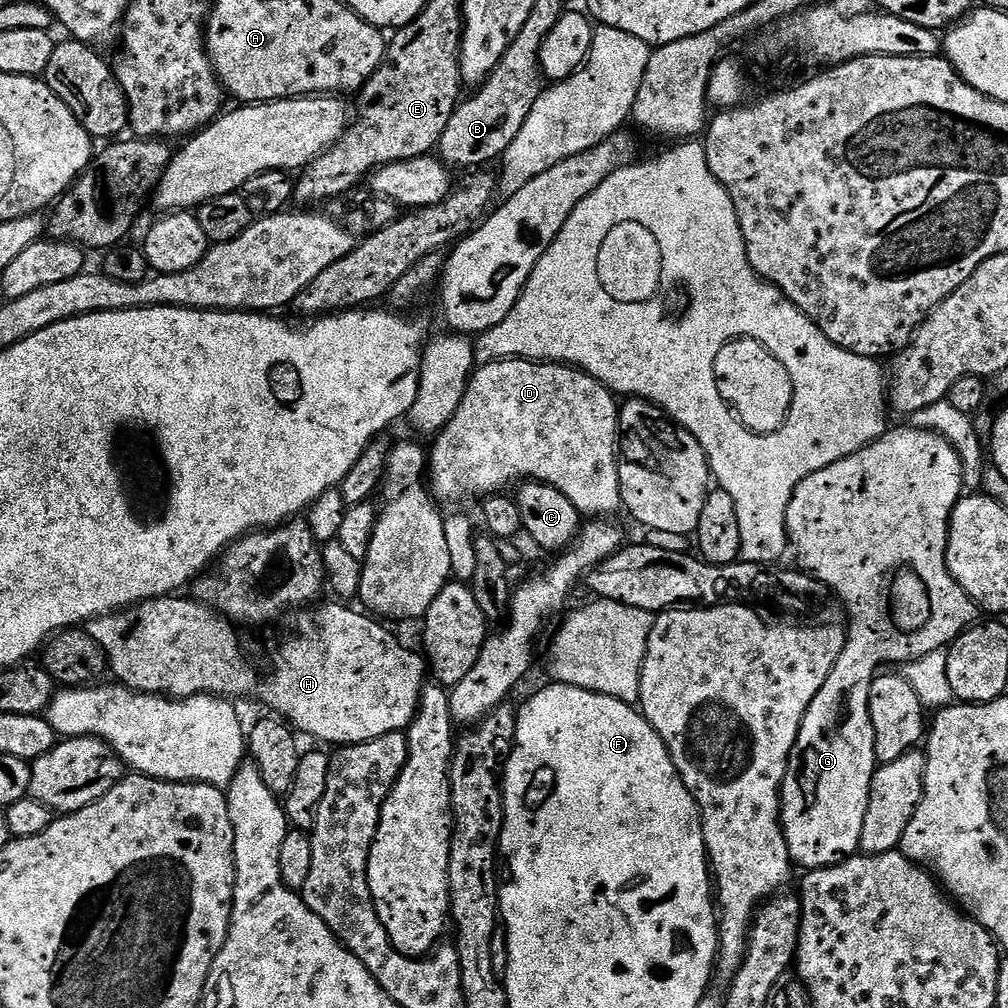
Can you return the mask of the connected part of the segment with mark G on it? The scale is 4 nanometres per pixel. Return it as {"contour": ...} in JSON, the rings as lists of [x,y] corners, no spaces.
{"contour":[[[907,426],[908,428],[896,428],[884,433],[882,438],[878,438],[872,444],[867,444],[862,450],[858,450],[854,454],[850,454],[846,458],[842,458],[838,462],[834,462],[830,466],[826,466],[826,470],[818,470],[814,474],[810,474],[810,478],[806,478],[800,485],[794,490],[794,494],[790,498],[790,506],[786,510],[786,526],[788,527],[788,543],[791,551],[796,551],[796,560],[801,569],[807,572],[809,576],[814,580],[819,580],[821,585],[825,589],[828,588],[832,592],[837,592],[840,595],[840,600],[844,603],[844,608],[848,611],[848,620],[852,625],[847,625],[846,635],[844,638],[844,645],[842,646],[842,654],[838,654],[838,662],[834,662],[834,670],[830,674],[830,678],[826,678],[826,686],[822,686],[822,690],[818,690],[818,698],[814,698],[814,702],[810,702],[810,710],[806,710],[804,720],[800,723],[800,729],[798,730],[798,738],[794,742],[794,750],[790,754],[788,759],[788,769],[784,775],[784,781],[780,787],[780,825],[784,828],[784,837],[786,838],[786,846],[790,850],[792,855],[793,865],[799,866],[801,869],[811,870],[813,868],[829,868],[835,864],[840,864],[844,860],[850,859],[852,856],[857,855],[860,852],[860,839],[862,838],[862,822],[866,822],[866,814],[868,813],[868,799],[870,798],[870,786],[872,785],[872,779],[877,770],[876,751],[874,750],[874,726],[872,725],[872,719],[870,718],[870,706],[868,705],[868,695],[870,694],[870,686],[876,681],[880,668],[883,664],[897,664],[897,666],[903,666],[909,664],[911,660],[917,660],[922,658],[926,654],[930,654],[934,650],[939,648],[948,648],[953,640],[956,640],[966,629],[971,628],[973,624],[978,620],[978,609],[974,601],[967,596],[962,590],[962,586],[958,586],[958,582],[955,578],[948,573],[948,563],[946,562],[946,550],[948,549],[948,527],[950,526],[950,518],[952,517],[952,511],[954,506],[965,495],[966,489],[964,486],[964,467],[960,461],[959,454],[954,450],[954,446],[946,438],[942,438],[936,432],[927,432],[925,428],[917,428],[915,426]]]}

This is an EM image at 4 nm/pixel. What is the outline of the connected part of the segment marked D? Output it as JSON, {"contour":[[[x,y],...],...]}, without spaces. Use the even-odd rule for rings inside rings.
{"contour":[[[491,360],[473,371],[462,402],[458,402],[458,410],[454,410],[454,418],[450,418],[447,426],[437,432],[431,441],[433,444],[432,448],[430,444],[426,469],[430,477],[430,491],[440,502],[460,500],[463,496],[483,498],[503,493],[517,482],[539,480],[566,494],[566,498],[570,498],[570,502],[574,502],[585,517],[611,517],[611,512],[621,511],[622,508],[619,422],[620,410],[614,393],[578,368],[534,360]]]}

